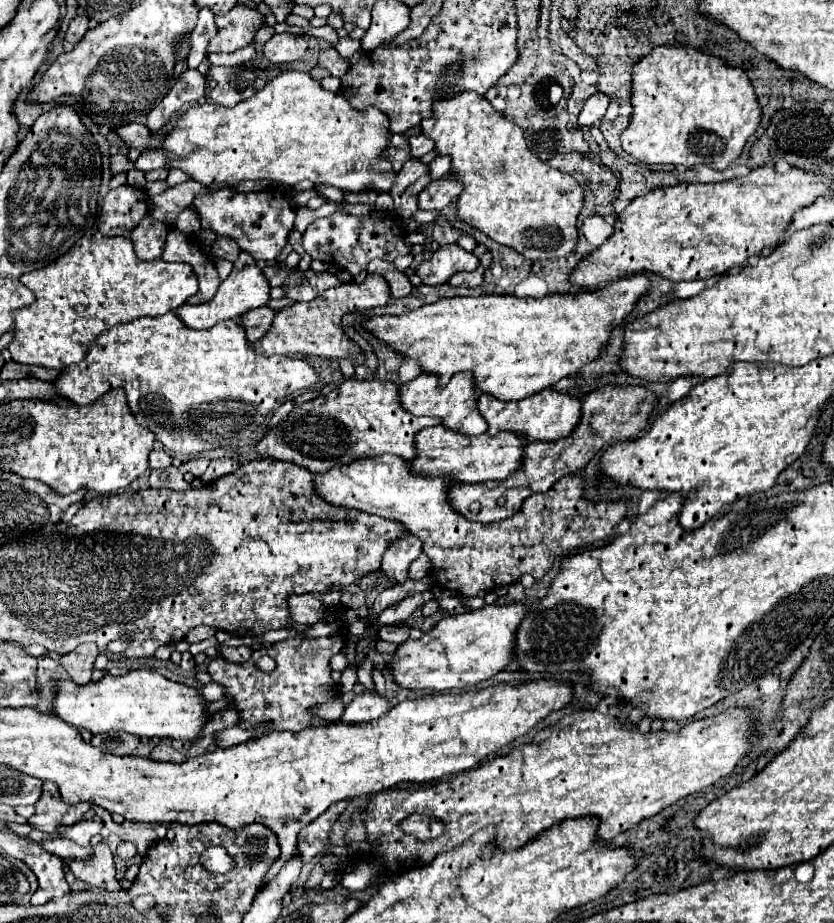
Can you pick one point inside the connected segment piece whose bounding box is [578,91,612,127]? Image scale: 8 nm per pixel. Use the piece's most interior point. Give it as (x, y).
(596, 106)

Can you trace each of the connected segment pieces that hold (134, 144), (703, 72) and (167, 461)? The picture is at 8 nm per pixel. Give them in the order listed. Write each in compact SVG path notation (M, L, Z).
M128 123L128 125L120 127L116 133L118 133L118 137L120 137L122 141L126 141L126 145L132 147L130 153L128 153L128 157L130 157L132 161L136 161L138 155L142 153L142 149L148 147L148 141L150 141L150 129L148 129L146 125L140 125L140 123Z
M662 45L662 47L656 47L650 55L642 57L642 59L634 65L634 69L632 69L632 109L634 109L634 113L632 113L632 117L630 117L630 123L628 123L628 127L622 131L622 137L620 137L622 149L624 149L628 155L636 157L636 159L642 161L642 163L650 163L650 165L652 165L652 163L656 163L656 165L658 165L658 163L660 163L660 165L672 163L672 165L684 165L686 169L692 169L692 167L696 167L696 165L706 165L706 167L718 169L718 171L726 169L726 167L740 155L740 151L742 151L746 139L748 139L752 133L756 133L758 123L760 123L760 115L762 115L760 105L758 105L756 95L754 95L754 89L752 89L752 83L750 83L750 79L748 79L748 75L746 75L744 69L736 69L736 67L728 65L724 59L718 59L718 57L712 57L712 55L704 55L704 53L700 53L698 49L692 49L690 45L684 45L684 47L664 47L664 45Z
M152 451L150 453L150 469L164 469L172 465L172 457L166 451Z

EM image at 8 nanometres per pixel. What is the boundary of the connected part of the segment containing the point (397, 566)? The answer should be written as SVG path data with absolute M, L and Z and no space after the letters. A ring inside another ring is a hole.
M408 531L408 533L404 533L404 537L400 537L388 545L388 549L384 551L382 563L380 563L380 573L386 579L392 579L394 583L404 583L408 579L410 563L420 553L422 553L420 539Z

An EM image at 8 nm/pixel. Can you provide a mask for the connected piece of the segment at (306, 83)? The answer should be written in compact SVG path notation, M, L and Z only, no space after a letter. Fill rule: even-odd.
M284 71L274 77L262 91L254 93L250 99L240 101L236 107L214 107L214 105L196 105L190 107L176 127L166 135L162 149L178 155L178 161L170 161L170 167L182 169L194 181L202 185L226 183L236 185L240 181L252 179L272 179L284 185L296 185L302 179L312 181L314 185L334 185L342 191L390 191L396 183L396 173L382 153L390 145L390 119L376 107L356 111L340 93L326 91L310 73L302 71Z

